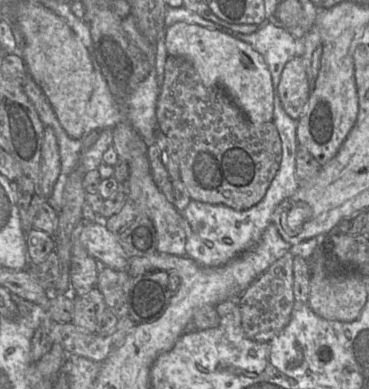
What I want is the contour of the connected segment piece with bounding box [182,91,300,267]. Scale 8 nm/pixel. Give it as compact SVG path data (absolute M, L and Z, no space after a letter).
M278 91L274 94L272 122L276 125L282 141L280 168L269 186L264 198L253 207L238 211L223 204L209 204L192 200L184 209L182 216L186 221L186 256L206 267L225 265L241 253L254 247L268 227L276 207L291 197L300 188L296 176L296 155L299 148L297 140L297 121L284 110Z

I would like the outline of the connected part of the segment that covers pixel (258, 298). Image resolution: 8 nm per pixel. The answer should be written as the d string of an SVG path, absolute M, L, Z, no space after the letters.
M288 252L276 260L238 297L242 328L250 339L268 342L277 337L289 323L296 302L293 292L294 257Z

